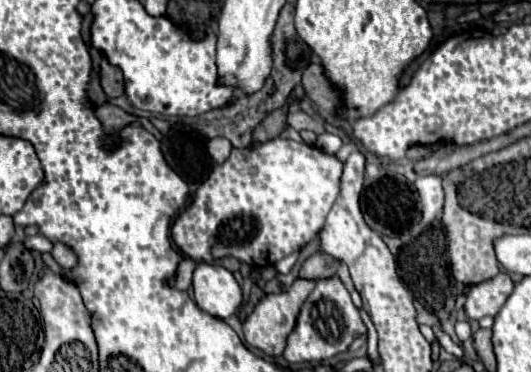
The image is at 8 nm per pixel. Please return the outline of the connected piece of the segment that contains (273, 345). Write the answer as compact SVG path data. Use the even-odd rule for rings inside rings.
M296 278L294 284L286 292L278 292L278 294L264 296L256 304L256 308L252 310L252 314L242 323L242 330L244 330L246 342L250 346L262 350L266 356L280 356L284 352L284 346L286 346L286 336L294 328L294 322L296 322L296 316L300 312L300 306L308 298L308 294L314 290L314 286L316 286L316 280Z

